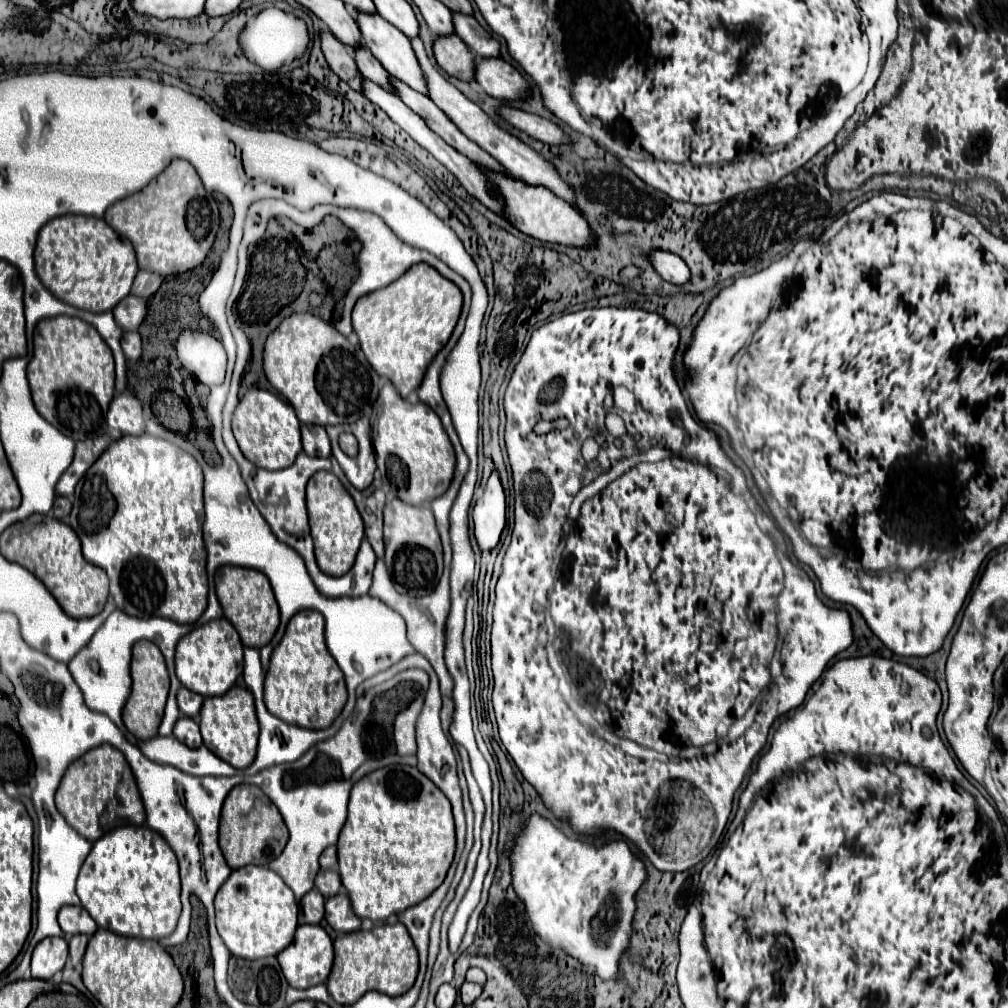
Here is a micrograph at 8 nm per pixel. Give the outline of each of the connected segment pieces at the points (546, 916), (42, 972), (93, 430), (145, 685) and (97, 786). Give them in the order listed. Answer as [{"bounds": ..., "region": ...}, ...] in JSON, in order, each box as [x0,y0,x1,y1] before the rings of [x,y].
[{"bounds":[512,815,644,981],"region":[[[540,815],[530,817],[512,853],[512,885],[526,903],[534,931],[552,947],[562,947],[582,965],[594,967],[604,981],[618,975],[618,959],[630,943],[634,895],[644,879],[642,861],[630,853],[624,841],[594,847],[568,839]]]},{"bounds":[32,937,68,979],"region":[[[64,937],[42,939],[32,953],[32,977],[52,979],[54,973],[64,969],[68,959],[68,943]]]},{"bounds":[28,315,114,441],"region":[[[66,315],[42,319],[34,331],[34,357],[28,363],[28,381],[38,413],[64,435],[74,441],[84,441],[104,433],[106,411],[114,397],[114,359],[110,347],[92,325]]]},{"bounds":[122,641,170,741],"region":[[[138,641],[134,645],[134,649],[132,649],[132,681],[134,681],[132,693],[130,693],[128,703],[124,705],[122,719],[124,719],[126,729],[134,737],[138,737],[140,741],[148,741],[158,735],[158,713],[160,713],[160,721],[162,721],[166,697],[170,691],[170,677],[168,677],[164,655],[152,641]]]},{"bounds":[56,745,146,843],"region":[[[112,745],[94,747],[82,755],[80,761],[74,761],[68,767],[56,791],[56,807],[66,821],[90,843],[98,841],[112,827],[142,825],[146,821],[146,811],[134,773],[126,757]]]}]

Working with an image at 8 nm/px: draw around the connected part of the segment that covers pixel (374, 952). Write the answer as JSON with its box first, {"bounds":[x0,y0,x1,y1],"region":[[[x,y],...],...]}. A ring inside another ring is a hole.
{"bounds":[328,923,418,1005],"region":[[[402,923],[378,925],[372,931],[354,931],[338,935],[334,941],[334,967],[328,977],[328,991],[336,1003],[352,1005],[368,991],[380,991],[392,997],[406,993],[418,975],[418,951],[408,929]]]}

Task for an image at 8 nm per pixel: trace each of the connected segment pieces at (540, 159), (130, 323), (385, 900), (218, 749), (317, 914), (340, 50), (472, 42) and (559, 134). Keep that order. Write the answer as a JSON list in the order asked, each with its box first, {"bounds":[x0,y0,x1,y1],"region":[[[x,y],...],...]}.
[{"bounds":[412,39,576,207],"region":[[[412,39],[412,47],[416,51],[416,57],[420,59],[420,65],[424,65],[424,75],[428,79],[428,87],[430,87],[430,99],[456,123],[456,127],[460,127],[460,131],[472,139],[474,143],[478,143],[480,147],[484,147],[484,151],[488,151],[494,159],[498,159],[504,167],[508,167],[508,171],[514,177],[520,177],[524,183],[532,185],[532,187],[546,187],[548,191],[552,191],[556,197],[566,199],[566,203],[570,203],[572,207],[576,207],[576,193],[572,191],[574,187],[568,187],[568,183],[560,177],[560,173],[556,171],[556,167],[538,151],[534,151],[530,145],[526,145],[522,139],[514,137],[510,131],[502,129],[494,119],[490,119],[476,103],[472,103],[466,95],[462,95],[452,83],[448,83],[442,73],[430,63],[426,51],[424,51],[424,43],[422,39]]]},{"bounds":[112,295,146,331],"region":[[[128,295],[128,299],[124,299],[124,303],[120,303],[120,307],[116,307],[112,313],[124,331],[136,331],[146,317],[146,301],[142,297]]]},{"bounds":[338,765,456,921],"region":[[[388,765],[354,783],[348,823],[338,839],[338,865],[358,917],[384,921],[438,889],[454,861],[456,829],[448,797],[416,767]]]},{"bounds":[200,687,260,769],"region":[[[232,687],[228,693],[220,697],[206,697],[200,711],[200,731],[204,745],[212,753],[216,753],[220,759],[224,759],[236,769],[246,769],[256,757],[256,745],[260,733],[252,693],[242,687]]]},{"bounds":[300,889,324,923],"region":[[[312,889],[300,899],[300,923],[320,923],[324,917],[324,897]]]},{"bounds":[320,33,364,93],"region":[[[320,33],[322,37],[322,51],[324,57],[328,61],[328,65],[332,67],[332,71],[346,81],[354,91],[362,93],[362,85],[364,85],[364,77],[356,67],[356,61],[352,57],[352,53],[348,51],[348,47],[344,47],[344,43],[340,43],[334,35],[330,33]]]},{"bounds":[454,13,500,59],"region":[[[454,13],[456,35],[472,49],[478,59],[500,57],[500,43],[474,19],[468,15]]]},{"bounds":[500,107,572,145],"region":[[[502,107],[500,109],[500,115],[510,121],[514,127],[526,131],[530,137],[534,139],[540,139],[544,143],[552,143],[552,145],[562,145],[562,143],[572,143],[568,139],[568,135],[562,131],[560,125],[548,121],[548,119],[542,119],[538,115],[532,115],[532,113],[526,113],[526,111],[520,111],[520,109],[510,109],[510,107]]]}]

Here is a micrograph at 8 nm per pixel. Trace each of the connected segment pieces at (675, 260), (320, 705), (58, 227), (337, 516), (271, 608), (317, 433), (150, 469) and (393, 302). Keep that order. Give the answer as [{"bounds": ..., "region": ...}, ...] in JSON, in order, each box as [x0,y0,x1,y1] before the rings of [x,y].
[{"bounds":[650,251,690,285],"region":[[[654,251],[650,255],[652,265],[656,267],[656,271],[674,285],[686,285],[690,281],[690,267],[676,255],[668,253],[668,251]]]},{"bounds":[264,611,348,729],"region":[[[298,611],[270,659],[264,681],[264,703],[268,711],[282,721],[306,729],[326,729],[340,715],[348,699],[344,673],[326,649],[324,617],[318,611]]]},{"bounds":[36,215,138,313],"region":[[[64,215],[48,221],[36,243],[36,273],[42,279],[42,283],[56,295],[60,301],[74,305],[84,311],[92,313],[104,313],[112,311],[132,289],[132,281],[138,273],[138,263],[136,263],[136,253],[134,247],[128,239],[120,239],[118,233],[108,227],[104,219],[98,217],[84,217],[84,215]]]},{"bounds":[306,471,364,577],"region":[[[318,471],[308,481],[306,505],[310,515],[310,529],[312,529],[318,567],[326,575],[334,575],[334,577],[346,575],[354,565],[356,553],[364,537],[362,517],[354,505],[354,499],[332,471]]]},{"bounds":[214,565,280,649],"region":[[[224,565],[216,571],[214,583],[216,583],[216,595],[220,599],[224,615],[238,629],[242,643],[246,647],[256,647],[256,649],[270,643],[270,639],[274,637],[280,625],[280,611],[268,577],[256,569]]]},{"bounds":[302,425,330,457],"region":[[[302,425],[302,447],[310,457],[330,457],[330,439],[322,425]]]},{"bounds":[70,433,208,623],"region":[[[148,433],[140,437],[128,435],[110,443],[76,485],[70,513],[70,527],[82,541],[84,559],[108,573],[110,595],[116,605],[132,617],[156,615],[176,623],[196,623],[208,605],[202,521],[202,469],[198,461],[178,445]]]},{"bounds":[352,265,462,399],"region":[[[412,265],[398,281],[358,299],[352,311],[360,347],[378,375],[388,377],[406,399],[422,383],[428,365],[448,343],[462,311],[462,291],[434,267]]]}]

